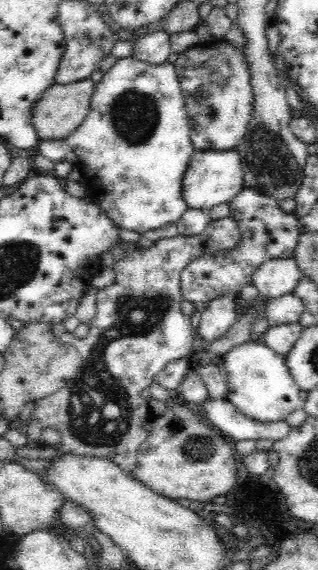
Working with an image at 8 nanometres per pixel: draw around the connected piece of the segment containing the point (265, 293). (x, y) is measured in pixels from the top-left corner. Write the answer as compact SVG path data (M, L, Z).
M268 258L252 277L259 295L269 300L291 293L298 284L300 273L297 261L292 258Z

